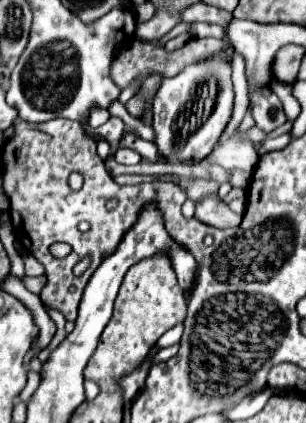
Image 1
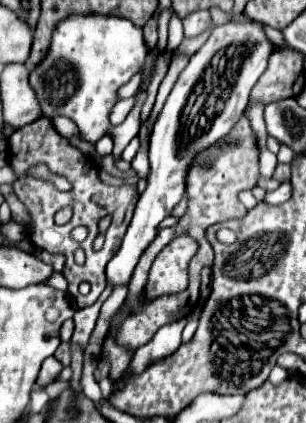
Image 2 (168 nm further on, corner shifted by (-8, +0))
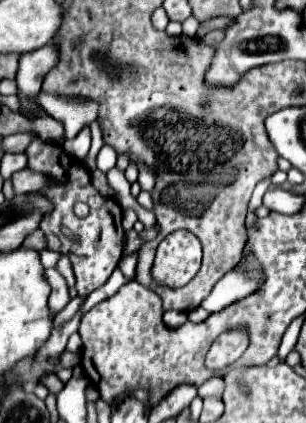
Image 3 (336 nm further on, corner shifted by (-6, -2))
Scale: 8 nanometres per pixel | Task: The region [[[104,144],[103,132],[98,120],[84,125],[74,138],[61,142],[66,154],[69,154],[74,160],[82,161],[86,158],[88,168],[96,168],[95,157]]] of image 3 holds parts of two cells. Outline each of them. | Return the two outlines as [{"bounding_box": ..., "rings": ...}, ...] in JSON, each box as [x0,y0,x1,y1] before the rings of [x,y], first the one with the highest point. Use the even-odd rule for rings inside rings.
[{"bounding_box":[86,120,105,168],"rings":[[[94,120],[89,126],[91,131],[91,147],[86,158],[86,166],[88,168],[96,168],[95,157],[97,157],[98,151],[100,151],[100,148],[102,148],[102,145],[105,143],[101,125],[98,123],[98,120]]]},{"bounding_box":[61,125,91,161],"rings":[[[84,125],[72,139],[66,139],[61,142],[62,148],[74,160],[82,161],[87,158],[91,147],[91,131],[89,125]]]}]

